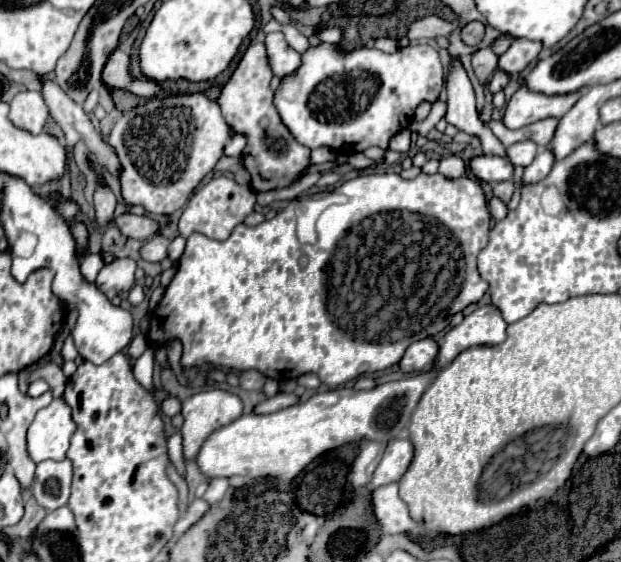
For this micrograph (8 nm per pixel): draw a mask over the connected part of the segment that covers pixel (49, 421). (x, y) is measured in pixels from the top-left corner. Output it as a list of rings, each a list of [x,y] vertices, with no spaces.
[[[63,395],[55,397],[45,409],[41,409],[29,431],[27,431],[27,447],[29,455],[35,463],[45,459],[63,461],[69,449],[69,441],[77,431],[77,423],[73,423],[69,405],[65,403]]]

